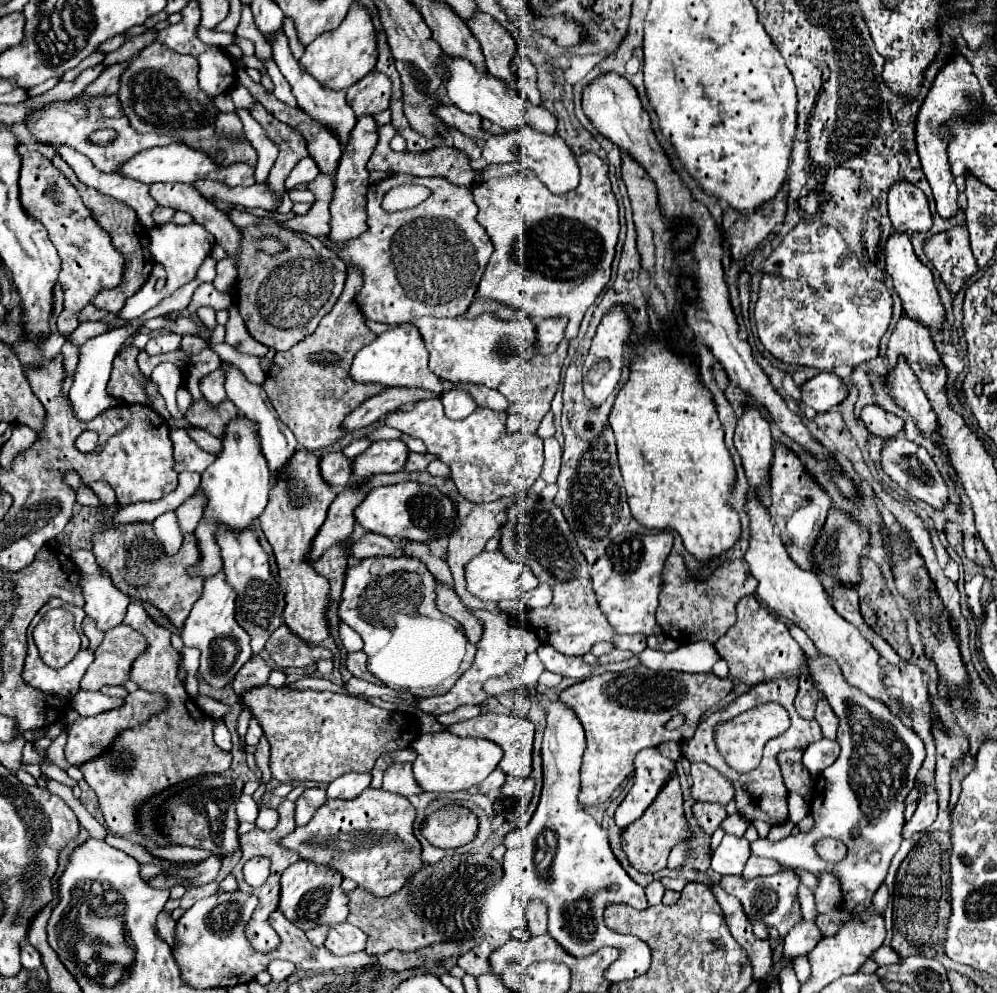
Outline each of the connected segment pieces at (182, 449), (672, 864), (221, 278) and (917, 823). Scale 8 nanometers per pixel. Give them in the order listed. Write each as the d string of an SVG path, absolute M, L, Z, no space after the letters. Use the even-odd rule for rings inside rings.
M172 430L170 432L170 440L174 444L174 458L176 458L176 472L204 472L214 460L216 456L202 450L188 434L188 430Z
M678 844L678 846L674 846L674 850L672 850L672 854L670 854L670 860L668 860L668 868L678 868L678 866L682 866L684 864L684 854L686 854L686 846L682 846L682 844Z
M226 255L216 265L216 278L213 285L219 292L228 292L234 280L236 280L234 260L230 255Z
M930 790L930 792L926 792L920 798L914 816L904 824L904 830L902 830L904 832L904 838L910 838L910 836L914 836L918 832L928 830L934 824L936 814L938 814L938 802L936 802L934 790Z

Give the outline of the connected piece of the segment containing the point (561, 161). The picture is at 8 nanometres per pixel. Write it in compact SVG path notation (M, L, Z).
M528 126L516 128L512 132L500 132L500 134L494 134L492 138L488 138L486 144L482 146L482 158L486 162L522 162L522 166L532 170L554 194L570 192L580 182L576 158L572 154L572 150L566 146L566 142L558 134L546 136L544 132L538 132Z

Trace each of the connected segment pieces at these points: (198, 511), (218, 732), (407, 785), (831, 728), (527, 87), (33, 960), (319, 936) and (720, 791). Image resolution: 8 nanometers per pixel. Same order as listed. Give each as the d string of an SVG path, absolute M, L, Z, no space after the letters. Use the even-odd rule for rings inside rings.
M192 496L182 506L176 508L176 516L178 516L178 524L180 524L182 534L194 532L198 520L202 516L202 508L204 508L204 498L202 496Z
M222 722L214 724L214 742L222 748L222 750L230 750L232 742L230 742L230 732L226 730L226 726Z
M402 762L402 764L392 764L386 772L384 772L384 790L394 792L394 794L402 794L402 796L412 796L412 794L420 794L422 788L418 786L418 782L412 776L412 764L410 762Z
M820 698L818 706L816 706L816 722L822 728L824 738L828 738L828 740L836 738L836 730L838 730L838 722L840 720L836 720L836 714L832 712L828 700L824 700L824 698ZM818 716L820 716L820 722L818 722Z
M516 58L514 64L518 66L517 90L526 95L532 104L542 104L540 92L536 88L536 68L532 66L532 62L528 58Z
M32 944L22 946L22 966L28 970L38 970L42 966L40 952L36 952L36 948L32 948Z
M318 926L318 928L312 928L306 932L308 940L317 946L323 946L329 931L329 926Z
M692 764L692 778L694 786L690 788L690 794L694 800L728 804L734 796L732 784L708 764Z

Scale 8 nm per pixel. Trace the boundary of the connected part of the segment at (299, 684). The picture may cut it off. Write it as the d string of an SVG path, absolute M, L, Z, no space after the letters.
M305 677L303 679L297 680L289 685L289 687L293 690L306 690L306 689L314 689L320 691L331 691L331 692L346 692L342 686L333 684L331 681L326 679L319 679L316 677Z

